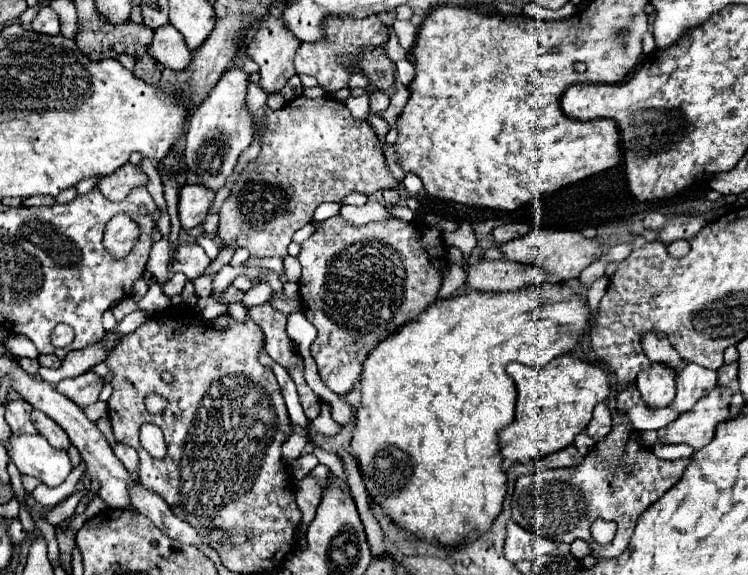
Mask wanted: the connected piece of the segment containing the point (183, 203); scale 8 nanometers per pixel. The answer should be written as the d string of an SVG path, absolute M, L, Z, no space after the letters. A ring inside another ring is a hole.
M186 184L180 190L180 202L178 202L178 214L184 230L190 230L198 224L204 222L212 200L214 200L214 190L206 188L204 184Z

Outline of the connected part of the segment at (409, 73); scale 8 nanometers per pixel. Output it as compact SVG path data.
M404 58L404 60L400 60L396 64L396 68L398 68L398 82L408 86L412 82L412 78L414 78L414 64L408 58Z

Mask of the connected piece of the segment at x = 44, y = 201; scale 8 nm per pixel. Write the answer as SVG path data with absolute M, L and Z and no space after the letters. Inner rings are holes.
M36 195L26 199L23 199L23 206L30 207L30 206L52 206L56 203L54 197L50 197L48 195Z

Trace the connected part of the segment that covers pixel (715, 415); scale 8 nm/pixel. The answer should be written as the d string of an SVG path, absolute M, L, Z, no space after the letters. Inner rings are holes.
M716 386L696 404L696 408L680 414L670 426L660 428L658 438L668 444L688 444L694 450L704 448L714 438L718 424L730 418L730 398L730 388Z

